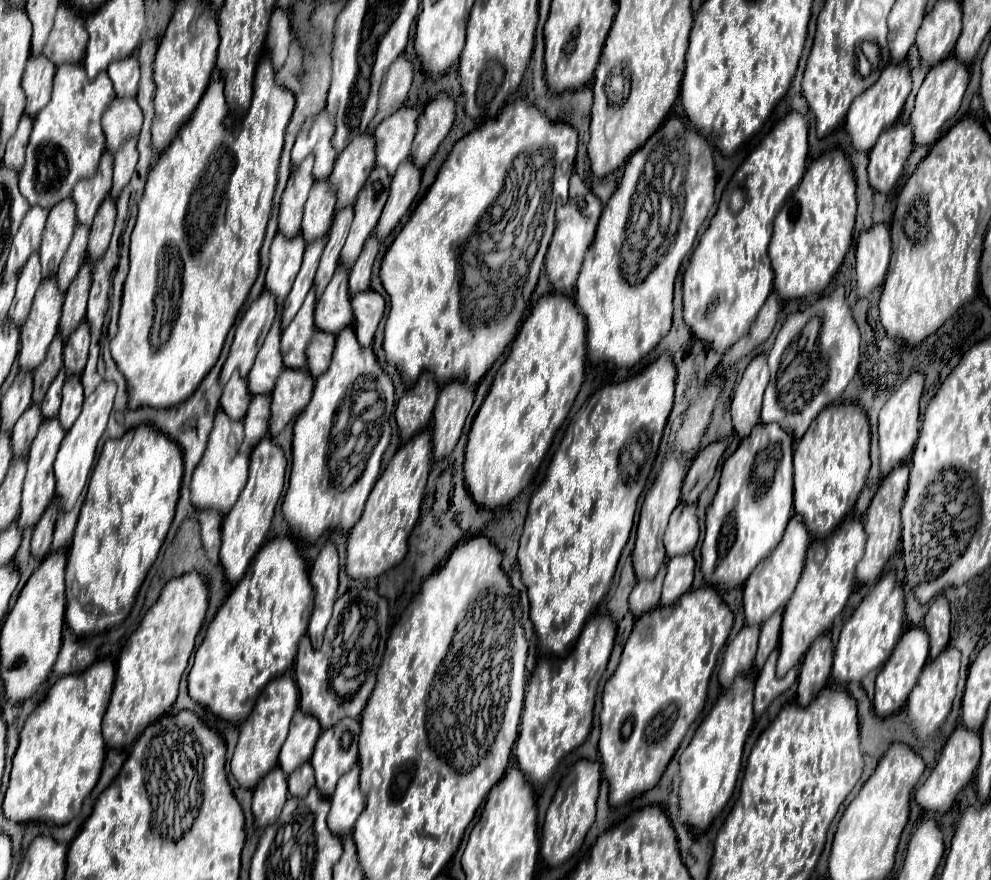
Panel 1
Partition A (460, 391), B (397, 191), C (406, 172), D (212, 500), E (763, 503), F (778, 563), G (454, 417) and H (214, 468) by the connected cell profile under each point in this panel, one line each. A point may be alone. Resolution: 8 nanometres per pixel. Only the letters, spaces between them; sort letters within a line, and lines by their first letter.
A G
B C
D H
E
F

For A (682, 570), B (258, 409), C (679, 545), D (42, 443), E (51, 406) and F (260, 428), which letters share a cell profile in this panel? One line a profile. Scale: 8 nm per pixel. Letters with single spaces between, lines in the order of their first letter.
A
B F
C
D
E

